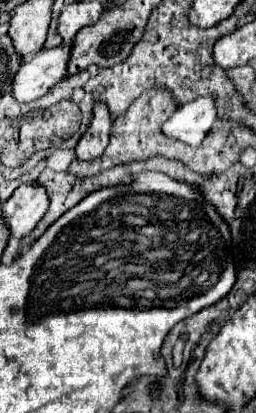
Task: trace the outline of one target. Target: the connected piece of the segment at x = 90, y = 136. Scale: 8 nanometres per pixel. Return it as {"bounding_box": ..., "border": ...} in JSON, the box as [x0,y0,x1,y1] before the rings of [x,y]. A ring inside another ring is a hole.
{"bounding_box":[76,103,112,161],"border":[[[96,103],[92,125],[86,131],[86,135],[80,137],[80,141],[76,145],[76,159],[80,159],[80,161],[98,159],[108,145],[110,127],[112,127],[112,119],[110,119],[108,107],[104,103]]]}

